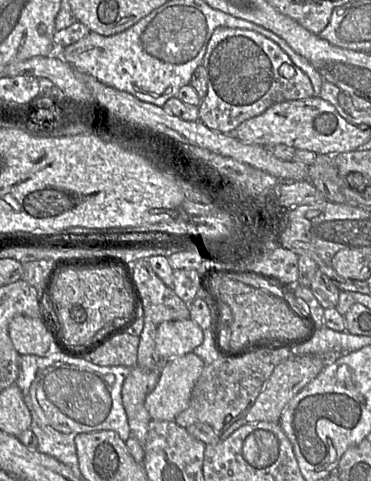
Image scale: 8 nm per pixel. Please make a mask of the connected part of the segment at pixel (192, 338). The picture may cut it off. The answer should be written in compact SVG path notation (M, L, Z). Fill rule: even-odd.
M189 318L165 321L157 325L155 349L163 360L170 360L193 352L203 339L203 330Z

